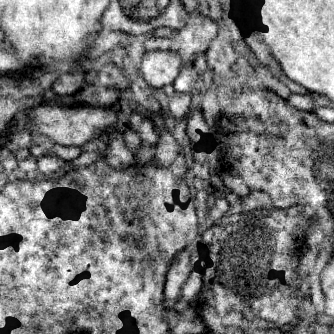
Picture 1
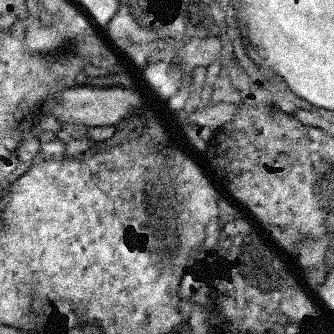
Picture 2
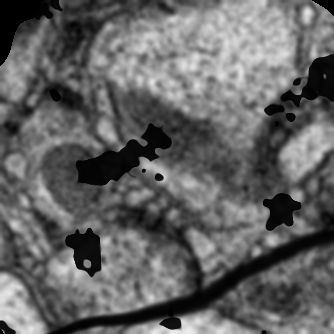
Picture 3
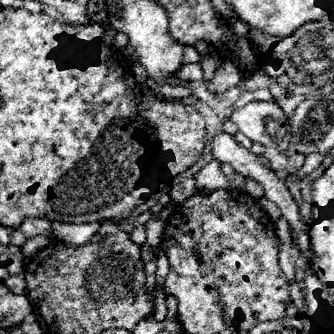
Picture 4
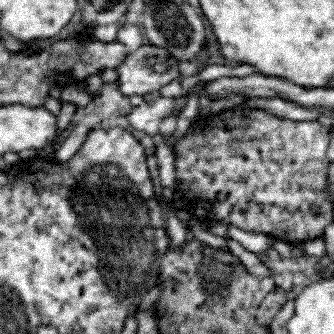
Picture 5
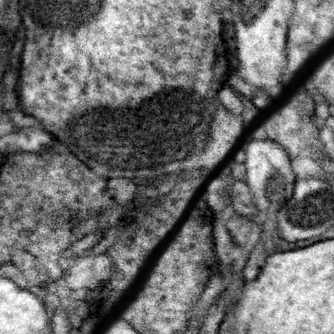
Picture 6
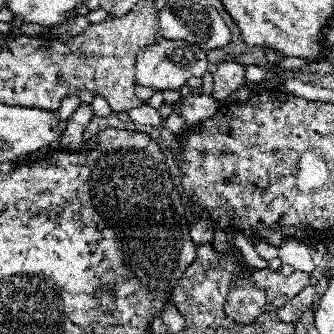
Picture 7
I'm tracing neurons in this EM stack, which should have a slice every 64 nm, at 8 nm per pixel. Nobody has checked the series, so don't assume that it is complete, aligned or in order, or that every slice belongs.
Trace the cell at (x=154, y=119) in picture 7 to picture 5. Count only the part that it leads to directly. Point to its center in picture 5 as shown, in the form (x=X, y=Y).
(x=147, y=118)

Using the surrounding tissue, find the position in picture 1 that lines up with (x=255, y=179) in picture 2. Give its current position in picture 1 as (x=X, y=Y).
(x=255, y=164)

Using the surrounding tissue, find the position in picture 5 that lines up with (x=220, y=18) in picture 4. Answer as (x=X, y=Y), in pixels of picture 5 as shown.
(x=34, y=60)

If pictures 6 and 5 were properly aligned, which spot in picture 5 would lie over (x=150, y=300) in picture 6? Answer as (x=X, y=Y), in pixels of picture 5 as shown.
(x=298, y=156)

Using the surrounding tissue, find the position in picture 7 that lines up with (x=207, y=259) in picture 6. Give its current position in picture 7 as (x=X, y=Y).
(x=267, y=101)

